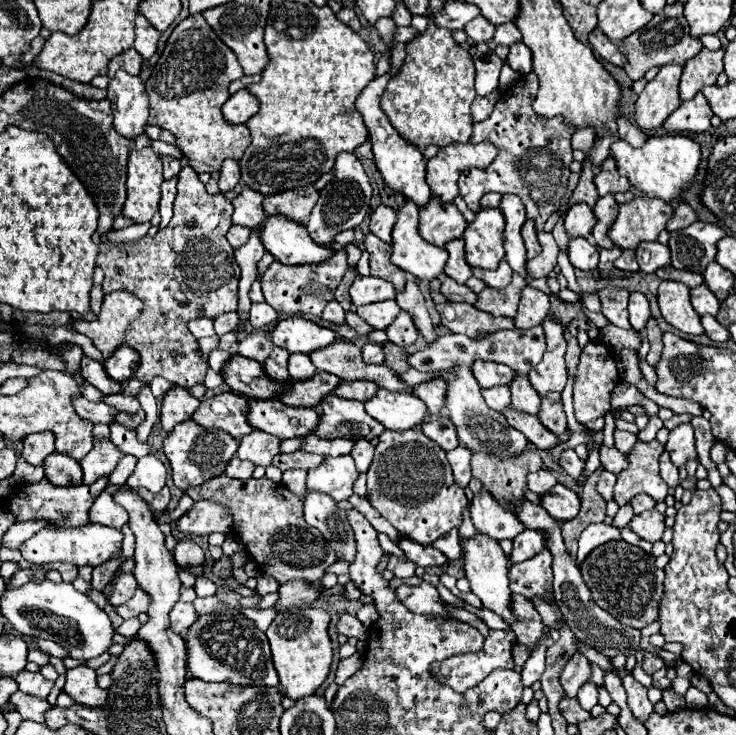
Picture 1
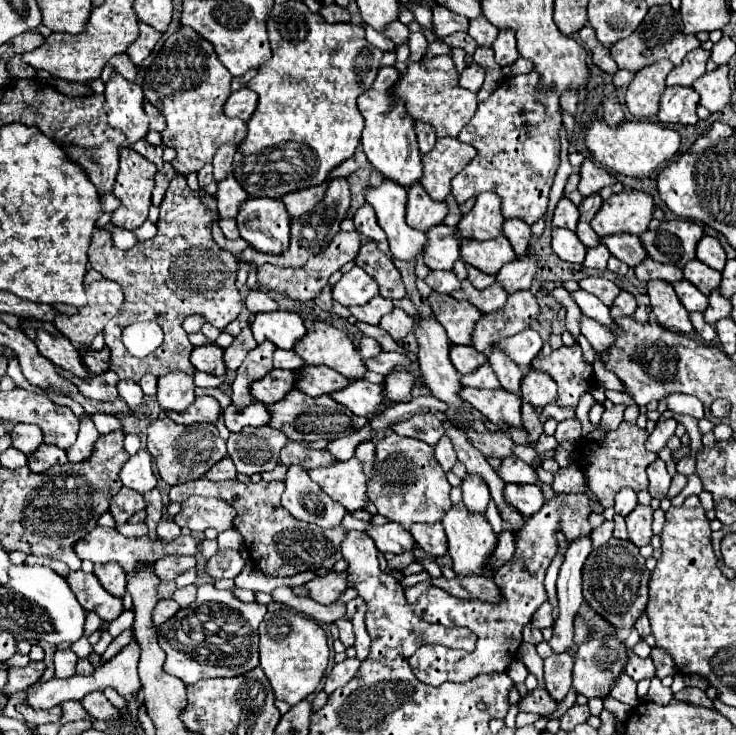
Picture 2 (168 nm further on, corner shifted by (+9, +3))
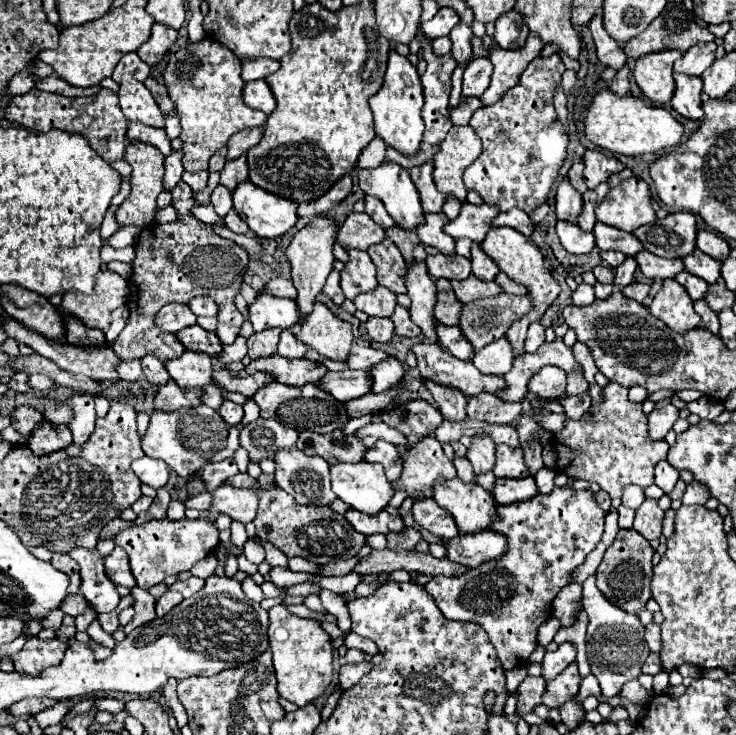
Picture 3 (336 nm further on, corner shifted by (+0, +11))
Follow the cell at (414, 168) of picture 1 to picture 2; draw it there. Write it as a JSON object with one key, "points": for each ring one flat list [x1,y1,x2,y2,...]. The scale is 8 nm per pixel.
{"points":[[383,66,373,82,373,86,369,90,365,90,359,98,357,98,357,106,365,118,365,130,363,130,363,150,367,154,367,160,371,162,371,166,375,170,379,170,385,178,411,188,413,184,417,184,423,176,423,164,421,164,421,154,417,148,417,140,415,140,415,124,413,120,405,114,403,102,397,102,395,98,391,98,389,94,389,86,399,78,399,72,393,66]]}

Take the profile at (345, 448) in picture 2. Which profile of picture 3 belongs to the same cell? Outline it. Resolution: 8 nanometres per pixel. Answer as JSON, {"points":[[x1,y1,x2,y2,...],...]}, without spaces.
{"points":[[374,422,374,424,368,424,364,428,358,430,358,436,364,440,364,444,370,448,376,444,376,440,386,440,398,448,404,448,408,444,406,436,402,432,398,432,396,428,390,428,388,424,384,422]]}

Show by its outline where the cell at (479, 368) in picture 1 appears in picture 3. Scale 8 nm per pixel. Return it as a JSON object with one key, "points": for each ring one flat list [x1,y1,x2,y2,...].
{"points":[[436,326,436,334,438,334,438,344,448,350,452,356,460,358,460,360,470,360,470,354,474,352,472,346,464,340,462,332,458,326]]}

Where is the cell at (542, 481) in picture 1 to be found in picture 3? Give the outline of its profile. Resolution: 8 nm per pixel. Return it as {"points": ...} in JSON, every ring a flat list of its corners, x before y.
{"points":[[506,444,496,446,496,464,494,474,498,478,524,478,528,476,528,470,524,468,524,456,522,448,510,448]]}

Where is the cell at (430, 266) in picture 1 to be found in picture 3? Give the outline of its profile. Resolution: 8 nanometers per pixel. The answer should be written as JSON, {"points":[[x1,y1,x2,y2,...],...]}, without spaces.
{"points":[[382,162,378,168,372,170,360,170,358,172,358,184,364,194,376,196,384,202,388,214,394,218,394,222,404,230,414,230,416,226,424,224,424,212,420,204,420,196,416,192,414,182,410,180,410,174,406,168,394,164,394,162]]}

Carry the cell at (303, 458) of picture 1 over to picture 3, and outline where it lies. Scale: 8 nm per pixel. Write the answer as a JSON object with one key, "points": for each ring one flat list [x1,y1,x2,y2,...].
{"points":[[336,428,330,434,300,432,296,446,308,456,322,456,330,466,338,462,362,462,368,450,356,434,344,434,344,428]]}

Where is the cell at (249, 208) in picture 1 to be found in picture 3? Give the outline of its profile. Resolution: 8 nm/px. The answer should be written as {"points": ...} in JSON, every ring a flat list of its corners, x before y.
{"points":[[240,156,236,160,228,160,224,170,220,172,222,178,220,182,232,192,236,188,236,184,248,180,248,164,246,164,246,156]]}

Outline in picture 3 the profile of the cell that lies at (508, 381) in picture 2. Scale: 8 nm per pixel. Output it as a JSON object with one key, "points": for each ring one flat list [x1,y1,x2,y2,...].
{"points":[[492,228,486,236,486,240,482,242,482,248,500,266,502,272,506,272,512,280,528,286,528,296,532,300,532,310,528,314,524,314,520,320,516,320,506,332,508,340,514,344,514,352,520,356,520,354,524,354,524,338,526,338,528,326,532,322,540,320,542,314,546,312,546,308,556,300,556,296,560,294,560,284,554,280,550,270,544,266,544,256,540,252,540,248,536,244,532,244,524,234,520,234,512,228]]}

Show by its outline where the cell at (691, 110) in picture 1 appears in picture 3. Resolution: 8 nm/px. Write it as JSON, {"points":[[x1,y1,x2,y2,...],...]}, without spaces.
{"points":[[674,74,676,80,676,90,674,90,674,98,672,98,672,108,690,120,700,120,704,116,702,112,702,80,696,76,688,76,688,74]]}

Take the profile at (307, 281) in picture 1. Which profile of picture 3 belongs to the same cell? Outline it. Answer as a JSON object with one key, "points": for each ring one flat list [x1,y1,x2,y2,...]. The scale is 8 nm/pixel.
{"points":[[350,212,338,230,338,240,344,248,366,250,372,244,380,244,386,238,384,228,380,228,364,212]]}

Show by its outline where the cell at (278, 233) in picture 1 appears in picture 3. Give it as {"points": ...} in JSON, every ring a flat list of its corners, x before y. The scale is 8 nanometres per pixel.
{"points":[[250,180,236,186,232,192,232,204,258,238,278,238,298,220,298,204,292,204,292,200,280,200,280,196,264,192]]}

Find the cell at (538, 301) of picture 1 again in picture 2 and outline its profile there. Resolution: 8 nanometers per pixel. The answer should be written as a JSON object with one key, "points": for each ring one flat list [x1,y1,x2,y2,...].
{"points":[[531,290,513,292,507,298,505,308,493,314,485,314,483,320,479,320,473,332,475,350,483,352,503,336,513,336,517,332,523,332,525,328,531,326,531,322,537,316,539,316,539,304,533,292]]}

